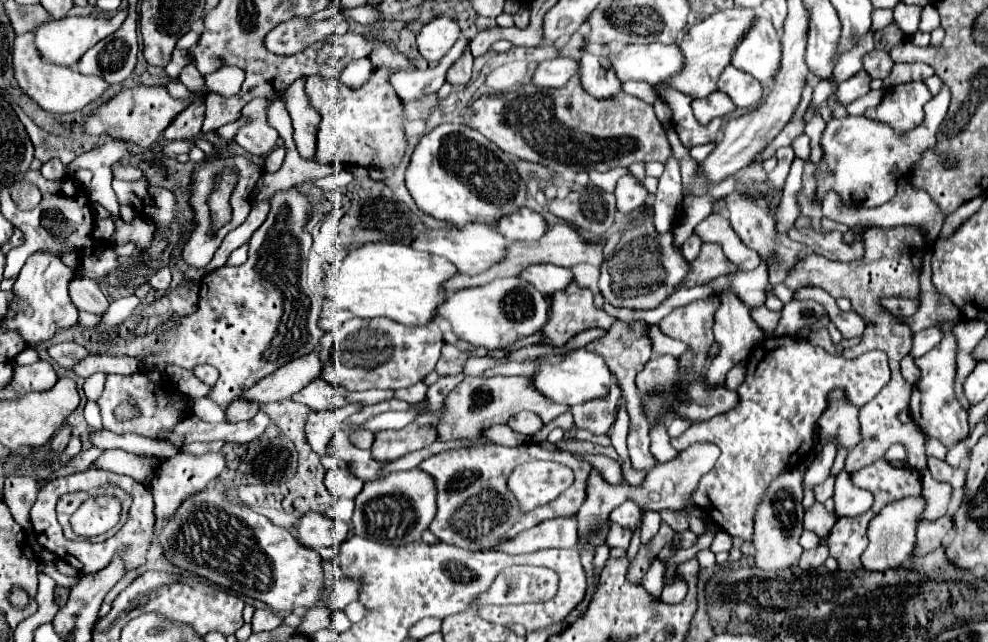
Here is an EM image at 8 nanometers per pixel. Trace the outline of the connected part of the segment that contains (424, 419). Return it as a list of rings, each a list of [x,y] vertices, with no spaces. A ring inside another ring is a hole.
[[[441,409],[435,413],[425,413],[419,415],[415,421],[411,421],[407,427],[399,429],[399,431],[381,431],[375,437],[375,445],[371,449],[371,453],[375,455],[375,459],[379,461],[395,461],[411,451],[429,447],[431,443],[435,443],[435,425],[439,421]]]

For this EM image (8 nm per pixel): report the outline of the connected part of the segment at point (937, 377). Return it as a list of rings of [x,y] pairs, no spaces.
[[[957,321],[942,323],[940,328],[945,332],[945,337],[941,339],[939,345],[935,345],[931,351],[927,351],[923,357],[915,359],[917,367],[921,369],[919,381],[913,387],[911,395],[911,417],[913,421],[929,435],[939,439],[945,447],[957,445],[961,439],[969,435],[969,411],[963,409],[963,405],[955,397],[955,375],[957,375],[957,365],[955,365],[955,337],[951,329]]]

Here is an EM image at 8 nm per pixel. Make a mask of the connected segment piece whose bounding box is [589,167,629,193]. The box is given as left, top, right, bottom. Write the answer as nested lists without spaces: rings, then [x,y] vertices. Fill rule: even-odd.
[[[615,167],[613,171],[607,171],[607,173],[601,173],[601,171],[589,171],[589,181],[591,181],[593,185],[605,189],[607,193],[613,193],[619,175],[627,175],[627,173],[629,173],[629,171],[623,169],[623,167]]]

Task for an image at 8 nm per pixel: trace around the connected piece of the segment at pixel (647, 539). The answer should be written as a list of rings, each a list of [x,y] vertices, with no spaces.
[[[647,511],[645,515],[643,515],[643,529],[641,529],[641,541],[645,543],[645,545],[649,545],[651,543],[651,539],[657,535],[657,531],[659,531],[659,525],[661,525],[661,517],[659,517],[659,513],[653,513],[653,511]]]

